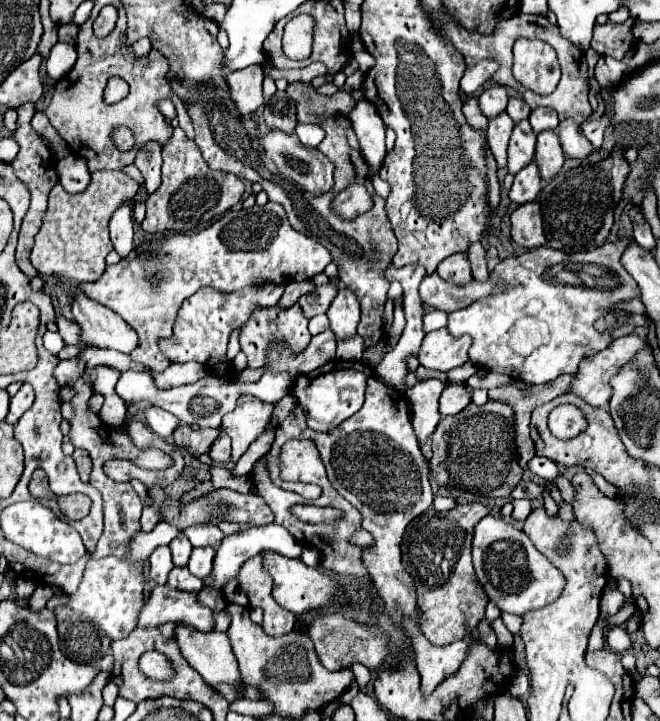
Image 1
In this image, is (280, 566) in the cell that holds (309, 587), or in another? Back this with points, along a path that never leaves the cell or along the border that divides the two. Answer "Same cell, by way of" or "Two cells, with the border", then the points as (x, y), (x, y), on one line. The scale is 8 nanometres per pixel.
Same cell, by way of (295, 578)

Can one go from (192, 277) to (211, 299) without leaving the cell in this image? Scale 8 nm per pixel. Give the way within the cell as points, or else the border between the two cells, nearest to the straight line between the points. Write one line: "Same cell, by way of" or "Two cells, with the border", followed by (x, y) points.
Two cells, with the border (176, 319), (184, 301), (200, 289), (212, 288), (222, 293), (231, 293), (233, 290), (239, 291), (249, 287)

